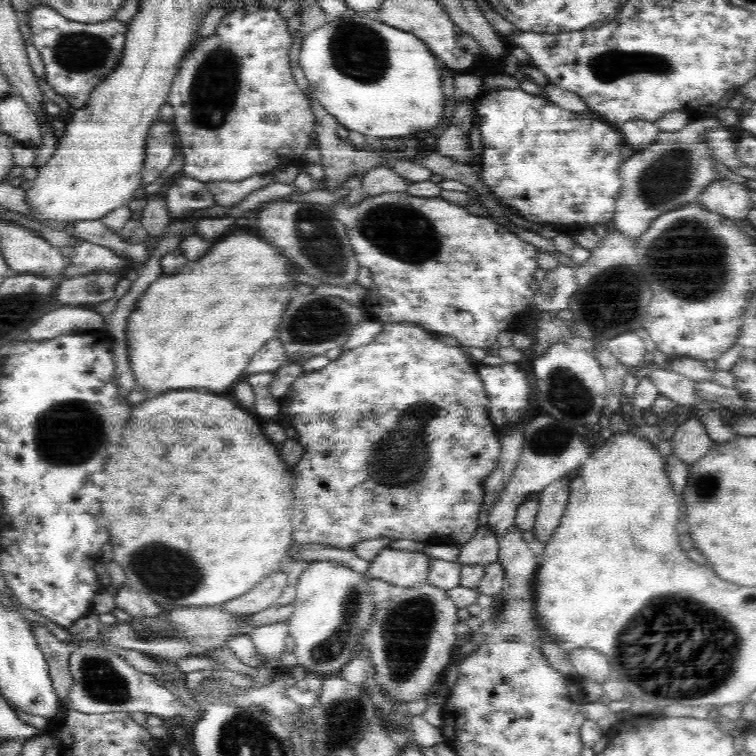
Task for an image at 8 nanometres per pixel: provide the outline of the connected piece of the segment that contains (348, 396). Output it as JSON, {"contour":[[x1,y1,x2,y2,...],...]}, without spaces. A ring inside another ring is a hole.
{"contour":[[383,323,384,328,376,340,372,340,370,344,366,346,360,346,360,348,354,348,354,350,344,351,336,360,330,361,328,365,323,367,321,370,312,372,302,372,290,386,290,392,284,394,286,398,286,412,284,412,285,420,296,429,299,436,300,444,304,447,303,457,294,465,294,468,290,468,290,473,294,482,292,482,292,493,294,493,294,504,292,507,292,526,294,526,294,536,292,536,292,546,298,546,298,544,328,544,329,546,336,546,337,548,342,548,344,550,353,551,353,546,362,540,370,540,372,538,388,537,392,540,406,538,408,540,416,540,418,542,425,542,426,546,432,545,454,545,462,546,468,542,475,535,479,526,476,523,478,520,478,514,480,514,480,509,483,506,483,496,484,496,484,481,488,478,488,475,497,467,498,460,501,453,501,437,499,430,496,430,495,424,490,420,488,415,488,393,484,390,484,383,478,375,476,368,478,362,475,362,472,358,469,358,463,351,461,346,446,346,438,340,434,333,417,326,412,323]]}

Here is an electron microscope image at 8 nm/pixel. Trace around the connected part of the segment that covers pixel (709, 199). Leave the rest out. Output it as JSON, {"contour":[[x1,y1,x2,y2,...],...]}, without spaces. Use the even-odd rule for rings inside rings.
{"contour":[[730,179,712,181,698,195,697,201,704,209,736,221,747,219,748,211,754,208,746,186]]}

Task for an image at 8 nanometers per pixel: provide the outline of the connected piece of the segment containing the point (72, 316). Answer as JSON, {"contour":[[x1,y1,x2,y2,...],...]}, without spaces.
{"contour":[[60,305,28,328,26,340,43,342,69,333,104,330,104,320,88,306]]}

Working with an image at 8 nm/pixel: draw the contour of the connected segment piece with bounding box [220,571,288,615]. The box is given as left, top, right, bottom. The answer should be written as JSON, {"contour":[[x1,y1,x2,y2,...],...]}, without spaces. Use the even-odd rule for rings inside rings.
{"contour":[[275,572,263,578,246,594,220,604,222,611,228,613,252,615,266,608,276,606,276,600,288,584,288,572]]}

